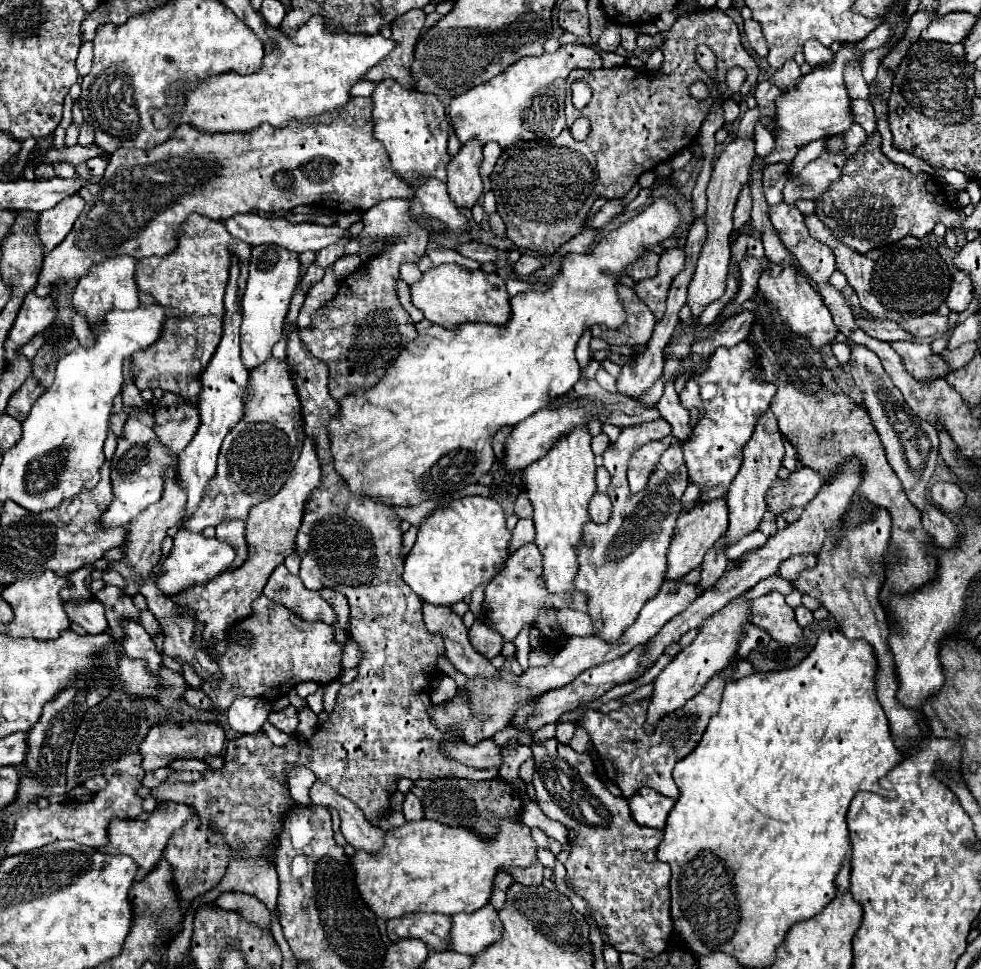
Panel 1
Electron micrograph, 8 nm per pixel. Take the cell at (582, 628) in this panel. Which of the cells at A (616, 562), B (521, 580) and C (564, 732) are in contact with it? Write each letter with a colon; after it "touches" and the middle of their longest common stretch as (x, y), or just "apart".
A: touches (592, 623)
B: touches (571, 609)
C: apart

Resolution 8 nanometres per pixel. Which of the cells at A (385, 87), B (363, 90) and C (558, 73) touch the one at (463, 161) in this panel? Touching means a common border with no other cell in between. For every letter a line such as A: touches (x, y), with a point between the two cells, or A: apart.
A: touches (446, 170)
B: apart
C: touches (476, 139)

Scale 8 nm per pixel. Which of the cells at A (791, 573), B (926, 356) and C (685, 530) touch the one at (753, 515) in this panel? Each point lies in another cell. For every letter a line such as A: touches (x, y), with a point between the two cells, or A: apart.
A: apart
B: apart
C: touches (727, 516)

